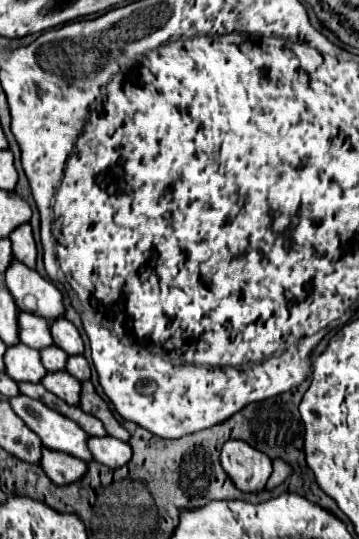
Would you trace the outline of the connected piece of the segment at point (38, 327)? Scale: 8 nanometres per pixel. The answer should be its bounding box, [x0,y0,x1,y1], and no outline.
[20,312,52,350]

